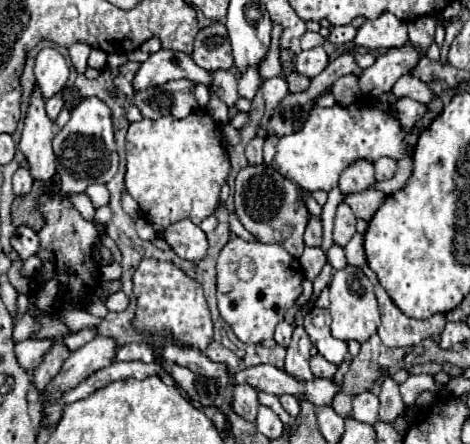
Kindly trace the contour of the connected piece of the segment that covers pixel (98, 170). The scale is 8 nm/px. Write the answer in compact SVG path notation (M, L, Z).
M96 97L84 99L74 111L70 121L54 137L56 173L60 175L62 193L84 193L92 183L108 183L118 171L118 153L114 145L110 109Z

